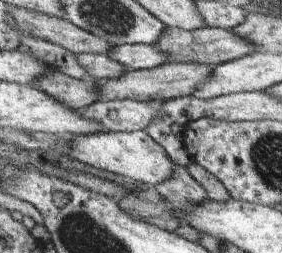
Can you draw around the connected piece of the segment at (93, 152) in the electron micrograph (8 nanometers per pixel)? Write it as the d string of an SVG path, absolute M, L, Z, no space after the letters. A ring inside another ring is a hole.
M145 131L135 132L107 132L95 135L73 136L69 151L71 158L81 164L89 164L117 175L129 177L137 183L151 183L159 185L171 179L175 171L174 161L167 155L165 147L156 143Z

